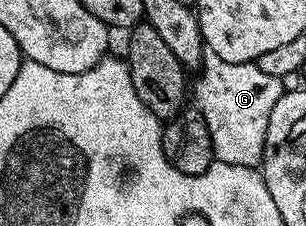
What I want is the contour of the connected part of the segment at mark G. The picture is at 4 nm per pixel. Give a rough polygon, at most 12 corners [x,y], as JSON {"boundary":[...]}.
{"boundary":[[206,52],[195,108],[214,158],[257,169],[282,78]]}

